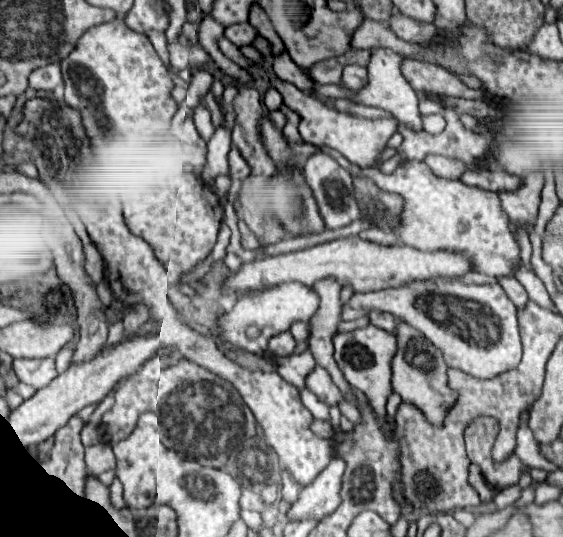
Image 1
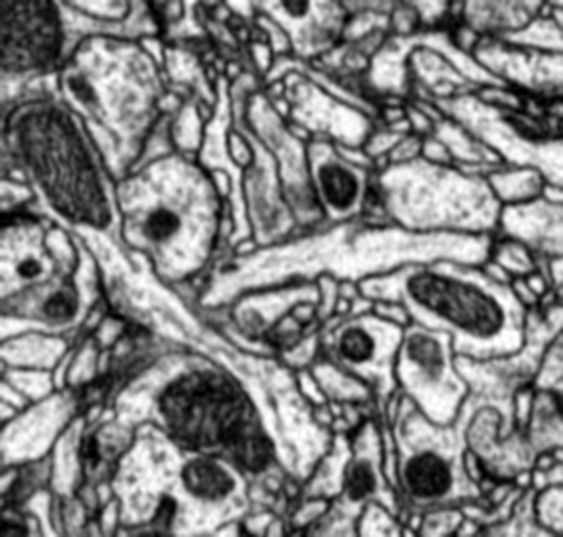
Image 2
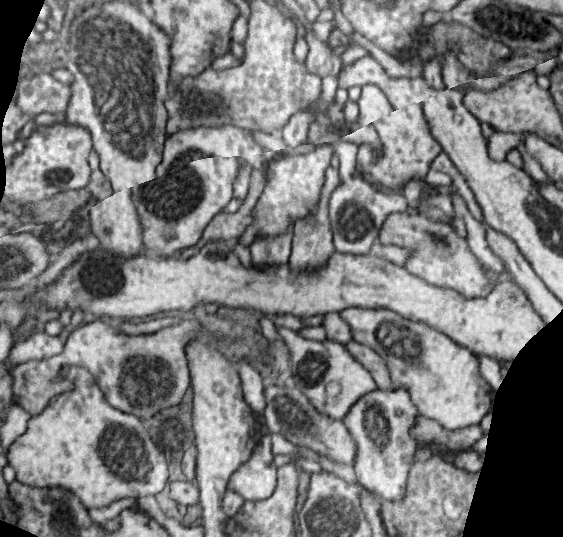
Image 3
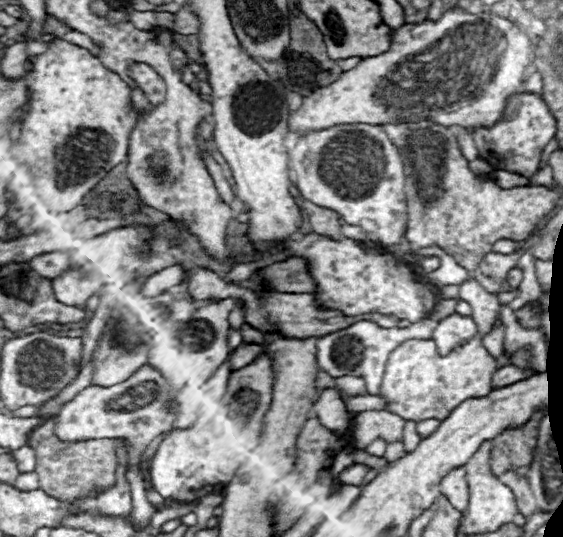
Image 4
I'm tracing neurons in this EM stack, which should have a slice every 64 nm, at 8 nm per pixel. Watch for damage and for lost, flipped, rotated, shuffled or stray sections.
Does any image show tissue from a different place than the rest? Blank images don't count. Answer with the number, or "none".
none

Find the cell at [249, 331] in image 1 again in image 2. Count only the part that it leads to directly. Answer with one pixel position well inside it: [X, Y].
[256, 312]

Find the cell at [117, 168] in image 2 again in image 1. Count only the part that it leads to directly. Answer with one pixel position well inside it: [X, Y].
[115, 77]

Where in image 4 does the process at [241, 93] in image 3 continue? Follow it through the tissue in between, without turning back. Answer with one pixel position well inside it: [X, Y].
[447, 206]

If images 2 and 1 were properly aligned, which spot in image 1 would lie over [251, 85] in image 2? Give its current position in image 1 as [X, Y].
[250, 97]

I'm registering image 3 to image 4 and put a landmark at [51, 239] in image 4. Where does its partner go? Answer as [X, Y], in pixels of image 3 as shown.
[211, 496]

